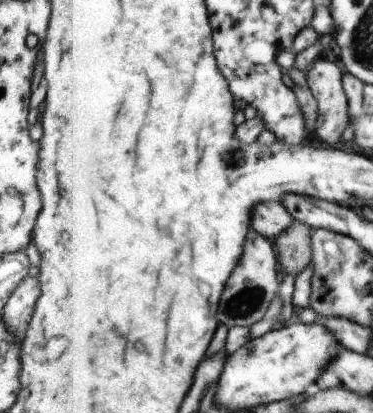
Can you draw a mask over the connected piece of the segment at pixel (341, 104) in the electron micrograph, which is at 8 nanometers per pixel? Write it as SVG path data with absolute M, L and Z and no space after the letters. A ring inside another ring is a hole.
M320 56L306 69L310 89L316 97L319 105L319 118L314 131L315 139L323 145L336 145L340 143L349 119L349 99L344 89L343 82L344 67L340 62L327 61Z

